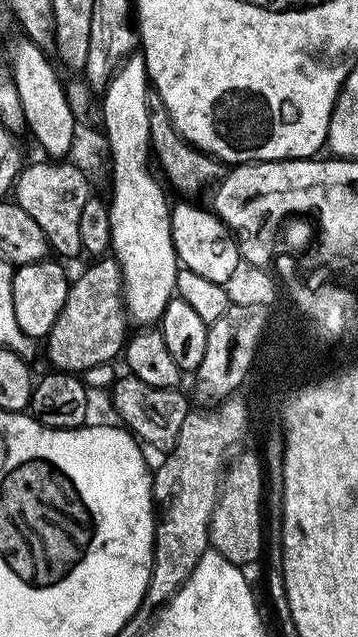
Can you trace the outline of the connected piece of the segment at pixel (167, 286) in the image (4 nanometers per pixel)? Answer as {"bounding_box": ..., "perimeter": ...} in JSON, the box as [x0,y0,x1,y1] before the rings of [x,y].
{"bounding_box":[99,52,179,328],"perimeter":[[[135,52],[117,67],[113,79],[99,98],[103,133],[108,142],[107,158],[111,166],[113,162],[113,199],[109,198],[107,202],[111,254],[121,265],[128,321],[138,322],[136,325],[141,328],[160,323],[167,304],[175,297],[179,269],[171,236],[175,222],[169,219],[169,202],[161,191],[162,183],[151,165],[150,93],[151,83],[144,57]]]}

